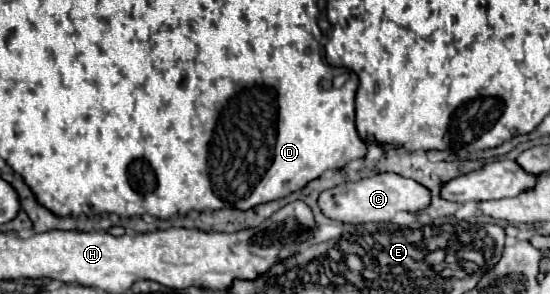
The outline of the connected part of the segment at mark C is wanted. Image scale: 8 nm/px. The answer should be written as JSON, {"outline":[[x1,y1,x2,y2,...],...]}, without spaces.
{"outline":[[379,173,367,179,359,181,347,181,333,189,325,189,317,197,317,205,329,219,359,225,369,221,391,221,399,211,415,213,419,209,425,209,429,205,429,191,415,183,413,179,405,179,397,173]]}

